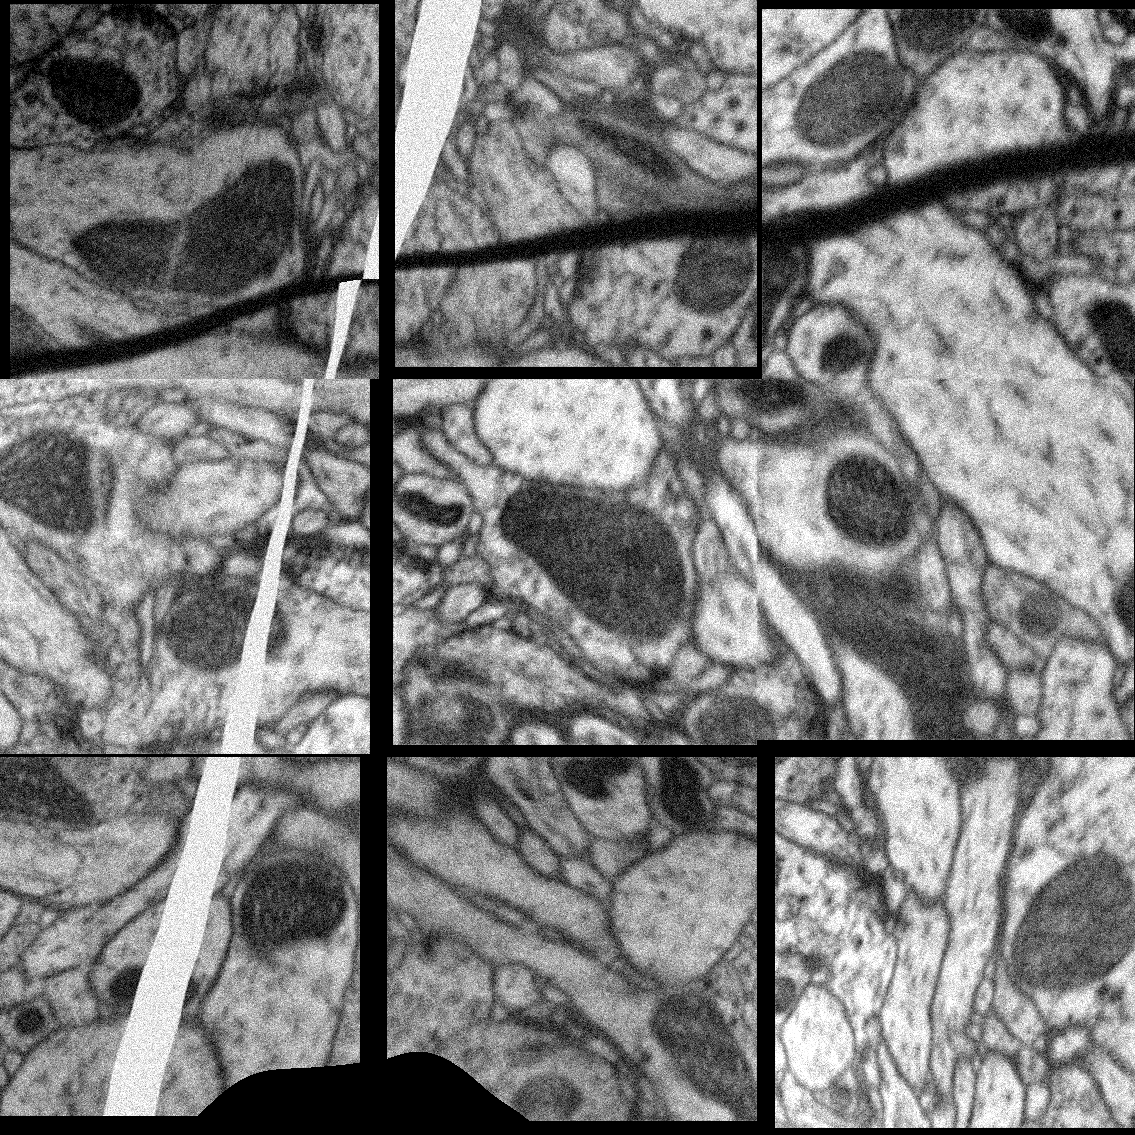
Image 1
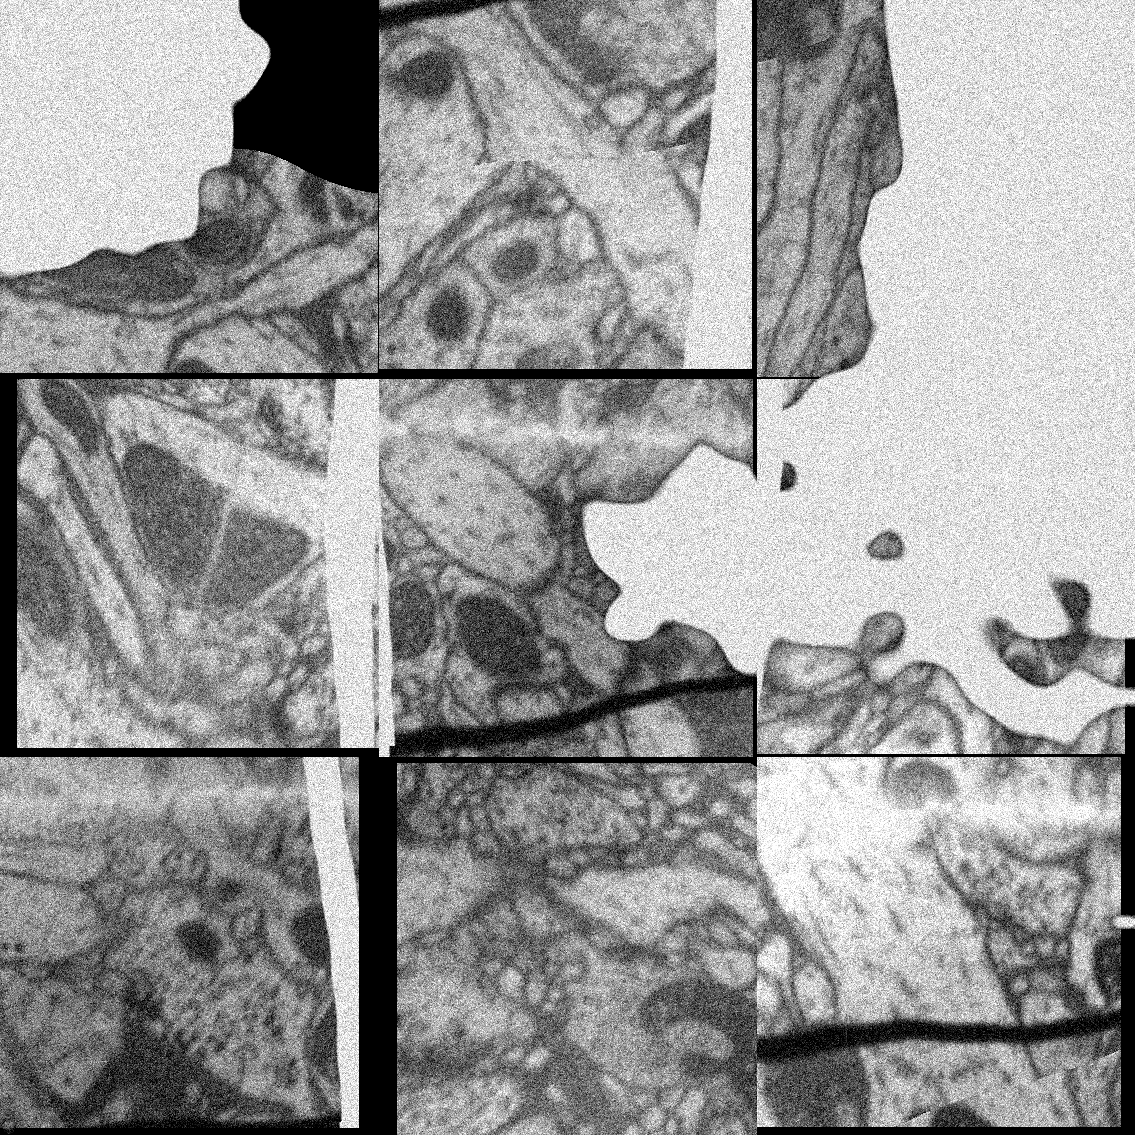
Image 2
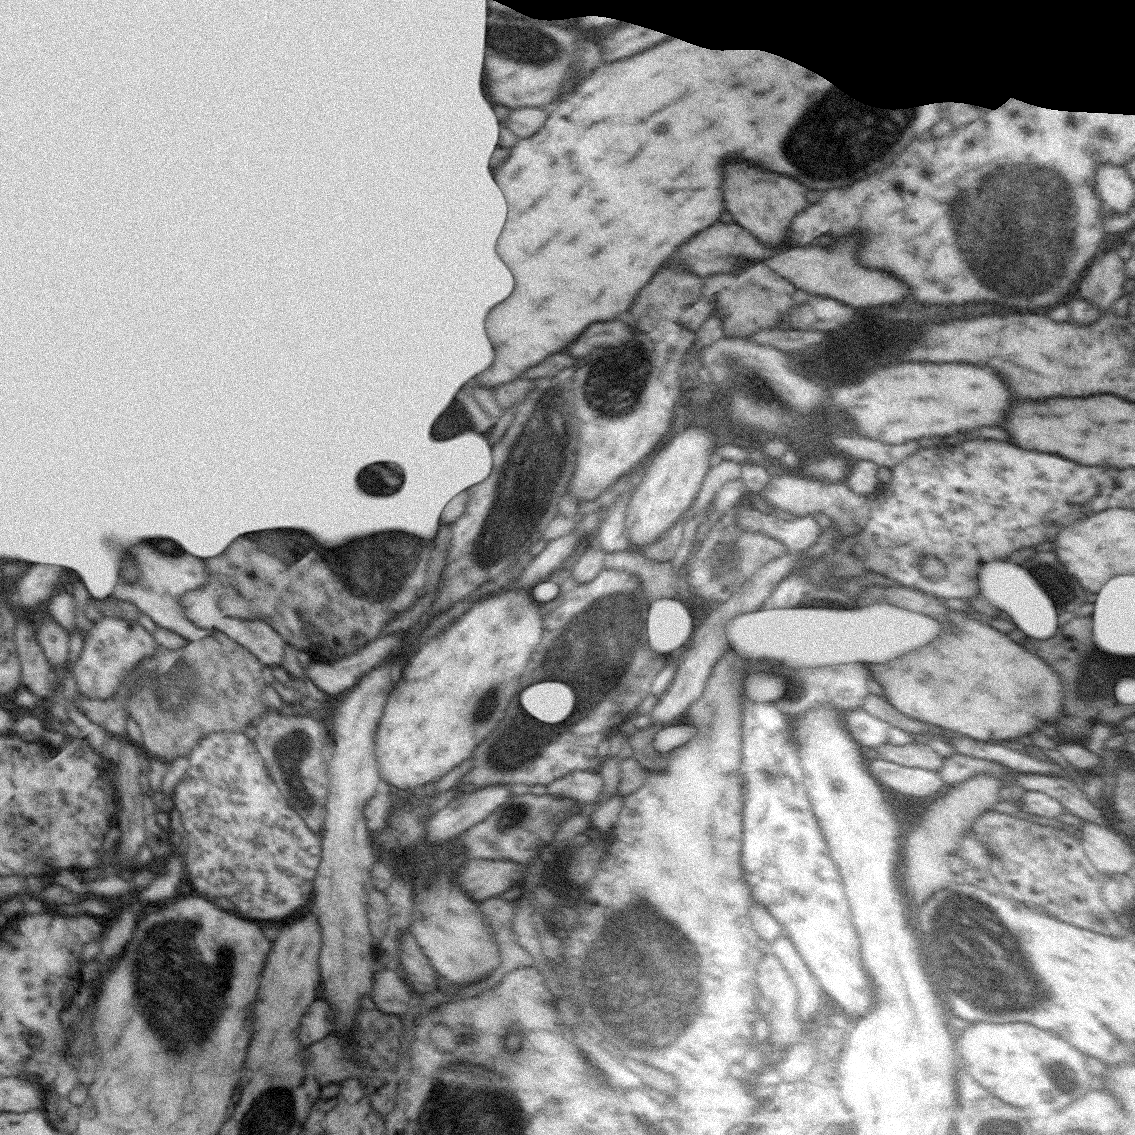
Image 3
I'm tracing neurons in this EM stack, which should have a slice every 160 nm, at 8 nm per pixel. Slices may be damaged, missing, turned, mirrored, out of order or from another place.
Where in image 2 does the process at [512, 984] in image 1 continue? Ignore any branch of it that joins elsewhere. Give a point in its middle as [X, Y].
[582, 244]

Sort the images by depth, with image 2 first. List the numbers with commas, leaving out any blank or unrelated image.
2, 1, 3

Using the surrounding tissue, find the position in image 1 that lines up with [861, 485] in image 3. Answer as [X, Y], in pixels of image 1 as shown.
[849, 831]

